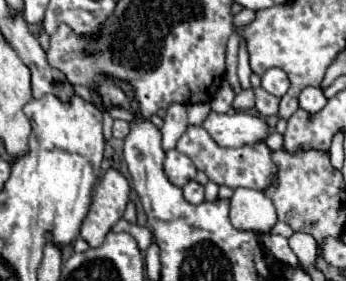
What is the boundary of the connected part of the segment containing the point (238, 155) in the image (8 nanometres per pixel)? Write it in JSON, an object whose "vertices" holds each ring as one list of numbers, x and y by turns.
{"vertices":[[189,126,187,132,179,138,177,150,185,156,191,158,191,162,197,166,197,170,205,172,211,182,217,186,229,186,231,190,235,188,253,188,253,190,265,190,269,184,277,182,277,166,271,160,271,150,267,144,255,144,255,146,243,146,243,148,221,148,209,132,201,126]]}

